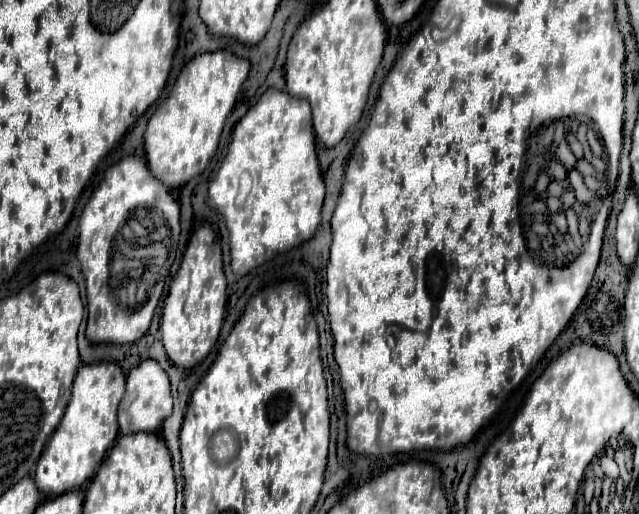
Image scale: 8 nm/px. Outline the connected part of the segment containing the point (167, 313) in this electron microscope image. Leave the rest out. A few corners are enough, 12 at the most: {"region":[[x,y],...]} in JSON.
{"region":[[219,237],[189,239],[165,299],[161,341],[191,371],[225,319]]}

